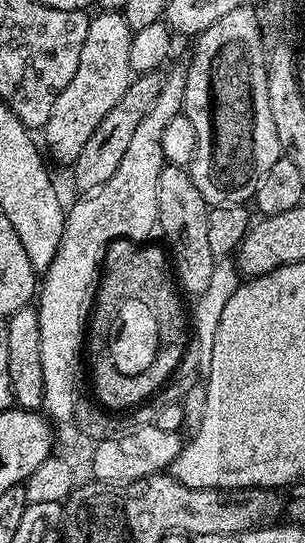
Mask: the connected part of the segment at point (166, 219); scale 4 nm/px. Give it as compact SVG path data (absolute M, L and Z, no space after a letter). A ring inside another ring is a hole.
M166 165L159 173L159 185L155 185L157 202L157 227L165 234L168 254L175 278L182 290L193 297L201 296L211 282L211 273L215 257L211 253L211 244L207 238L207 217L210 206L203 193L195 189L195 181L184 167Z

